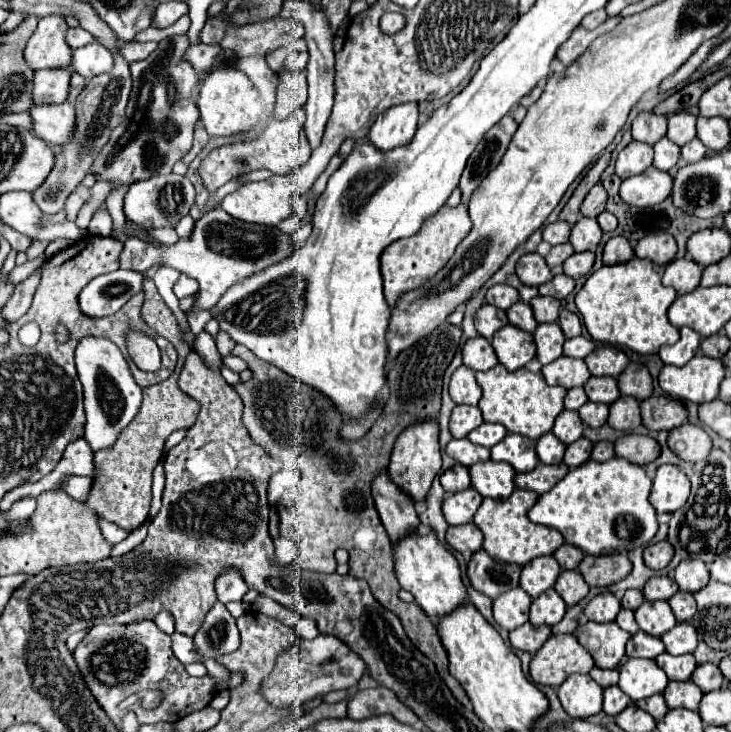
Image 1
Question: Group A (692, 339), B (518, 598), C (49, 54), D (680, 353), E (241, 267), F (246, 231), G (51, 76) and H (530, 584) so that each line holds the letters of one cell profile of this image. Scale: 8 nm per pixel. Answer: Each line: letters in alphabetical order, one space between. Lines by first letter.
A D
B
C
E F
G
H

